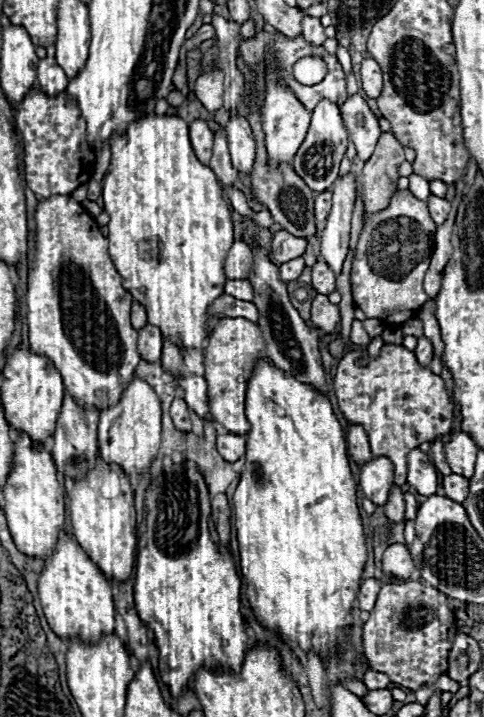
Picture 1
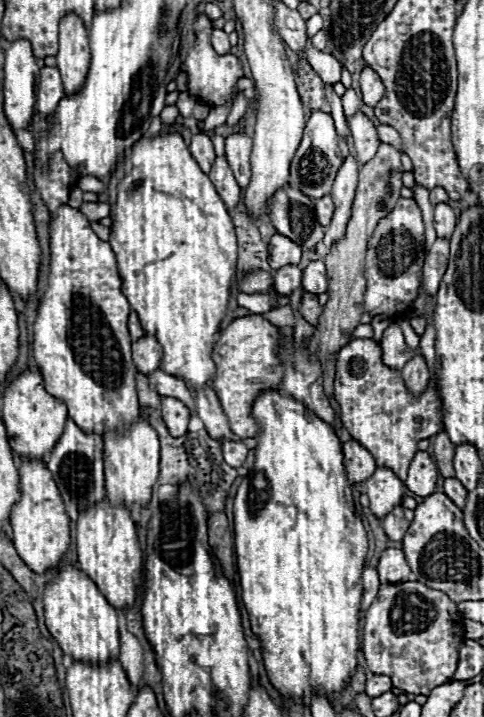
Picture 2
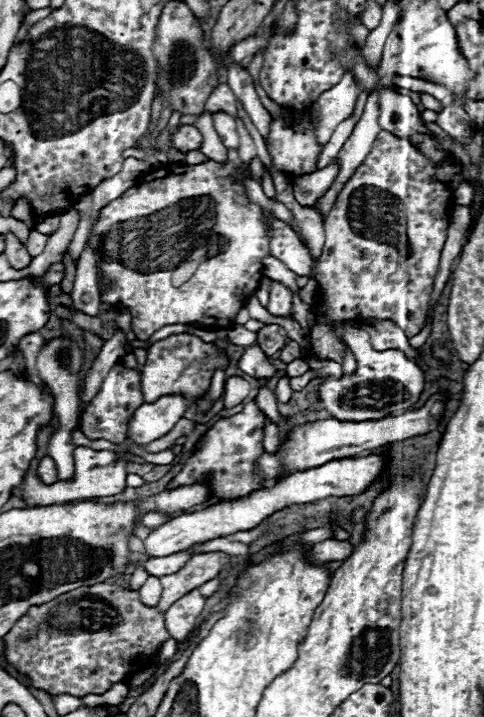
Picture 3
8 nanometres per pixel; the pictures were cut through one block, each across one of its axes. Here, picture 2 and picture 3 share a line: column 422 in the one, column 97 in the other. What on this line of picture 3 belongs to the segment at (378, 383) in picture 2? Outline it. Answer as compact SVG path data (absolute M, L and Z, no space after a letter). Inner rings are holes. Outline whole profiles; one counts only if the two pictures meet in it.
M118 362L118 364L112 366L112 370L108 372L108 376L104 378L104 382L100 386L100 392L92 398L92 402L84 410L80 430L90 440L112 438L110 442L122 444L126 440L128 422L130 422L132 414L136 412L136 408L140 404L144 404L144 398L142 398L142 392L140 392L140 374L136 370L130 370L130 368L126 368L124 364Z

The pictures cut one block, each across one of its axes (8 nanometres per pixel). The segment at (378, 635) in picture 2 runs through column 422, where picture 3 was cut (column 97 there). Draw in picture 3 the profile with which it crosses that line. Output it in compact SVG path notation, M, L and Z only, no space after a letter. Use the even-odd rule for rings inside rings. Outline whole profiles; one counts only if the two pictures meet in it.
M104 582L84 586L46 604L32 606L2 640L6 644L6 664L18 672L26 672L34 688L50 694L66 692L82 698L86 694L104 694L112 684L142 670L164 640L168 640L168 630L164 626L164 616L156 608L144 606L138 600L138 592Z

